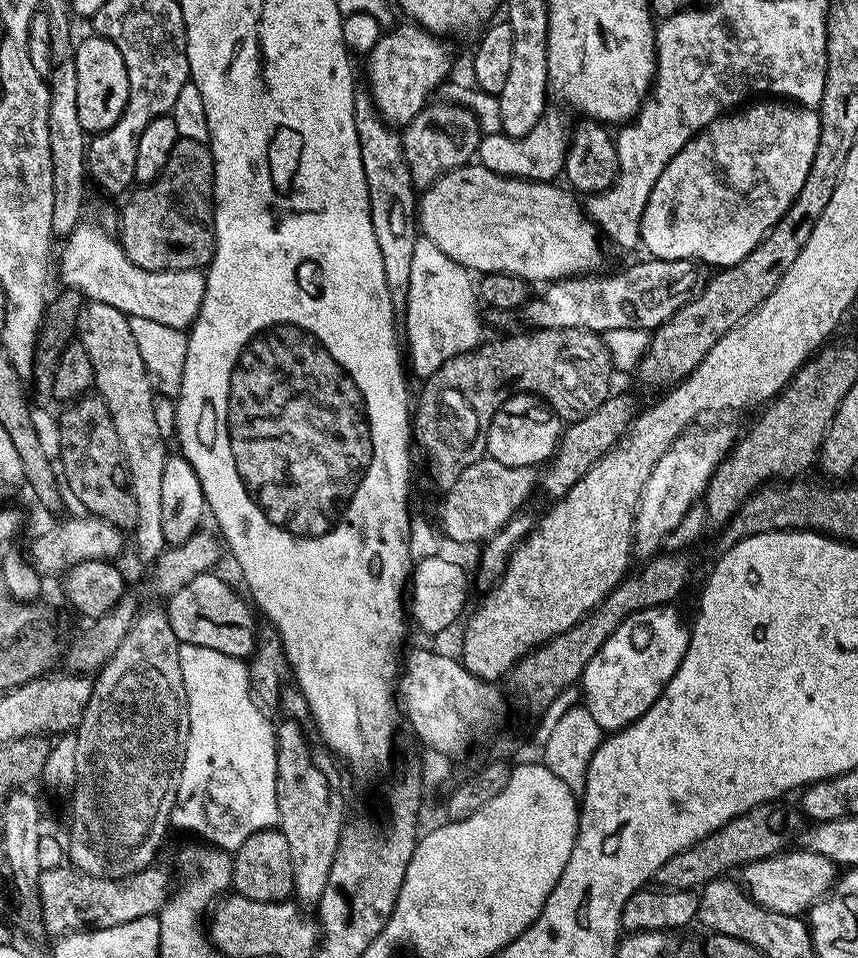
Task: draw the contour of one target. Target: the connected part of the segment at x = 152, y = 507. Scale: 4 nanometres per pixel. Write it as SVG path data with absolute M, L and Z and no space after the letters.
M85 303L80 309L78 342L86 346L86 354L90 354L90 362L94 362L94 388L110 410L128 467L128 485L137 500L136 548L142 559L155 561L166 547L162 534L162 469L166 466L170 449L164 445L164 432L160 429L156 404L152 401L154 381L142 362L134 334L130 334L129 317L114 310L114 306Z

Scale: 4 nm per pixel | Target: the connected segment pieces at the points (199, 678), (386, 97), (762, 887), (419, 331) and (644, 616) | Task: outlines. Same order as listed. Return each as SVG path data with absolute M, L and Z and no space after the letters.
M181 644L178 662L182 666L182 682L186 686L186 702L190 714L190 730L186 738L184 773L178 786L176 805L172 811L173 829L193 832L209 845L235 850L250 834L279 825L276 797L276 732L256 702L248 684L248 666L241 657L206 650L206 646Z
M415 22L407 23L389 27L378 38L378 46L374 46L374 50L366 54L366 91L372 97L380 117L393 126L410 123L429 103L431 96L428 95L436 87L437 91L449 79L448 71L452 68L452 52L440 41L443 39Z
M781 850L777 856L745 864L738 872L740 887L754 903L783 916L800 916L807 913L816 901L829 895L837 879L838 868L830 858L822 858L822 854L807 850Z
M417 238L414 242L414 259L410 265L410 286L408 287L408 293L406 294L406 306L402 313L402 332L408 335L408 348L406 344L406 360L414 371L420 375L420 378L427 378L430 374L434 374L434 370L438 370L438 366L442 366L442 362L450 362L450 358L458 358L458 354L466 354L471 348L478 348L482 343L482 337L480 337L480 320L482 324L482 312L476 309L478 305L478 288L474 283L474 276L469 269L463 268L458 262L454 262L454 258L446 258L446 254L442 254L442 250L438 250L438 246L434 246L434 242L425 240L423 238Z
M676 606L635 612L614 629L598 654L590 658L582 677L583 703L600 728L627 728L654 706L686 654L689 635L689 625Z

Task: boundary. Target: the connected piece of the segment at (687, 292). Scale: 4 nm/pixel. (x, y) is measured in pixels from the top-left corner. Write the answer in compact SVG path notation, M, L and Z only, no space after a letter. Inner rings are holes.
M643 259L609 276L581 274L549 283L541 296L533 295L519 309L518 316L532 330L581 328L597 334L610 330L654 330L703 290L706 276L700 273L701 265L694 260Z

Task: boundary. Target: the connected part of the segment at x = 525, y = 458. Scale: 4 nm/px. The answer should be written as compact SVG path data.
M517 394L511 396L494 414L488 431L487 455L502 462L502 466L518 466L535 469L551 460L560 442L562 421L545 400L537 396Z

